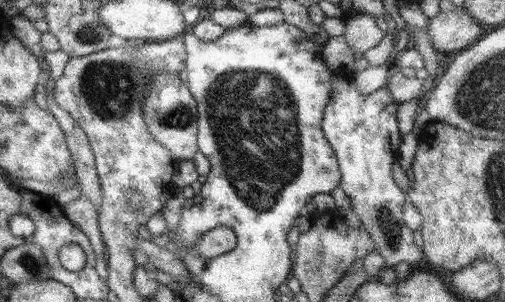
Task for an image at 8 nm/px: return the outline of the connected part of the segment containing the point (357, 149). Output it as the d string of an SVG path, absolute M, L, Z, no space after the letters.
M332 74L333 94L323 113L322 131L329 144L334 147L338 160L341 180L339 187L351 199L351 211L362 221L362 228L372 238L376 254L382 256L387 268L393 268L400 262L412 266L421 260L423 250L413 243L414 232L402 220L404 204L408 200L404 190L392 178L392 163L397 159L397 150L402 143L399 132L397 111L399 103L384 86L370 95L360 95L351 77L344 74Z

